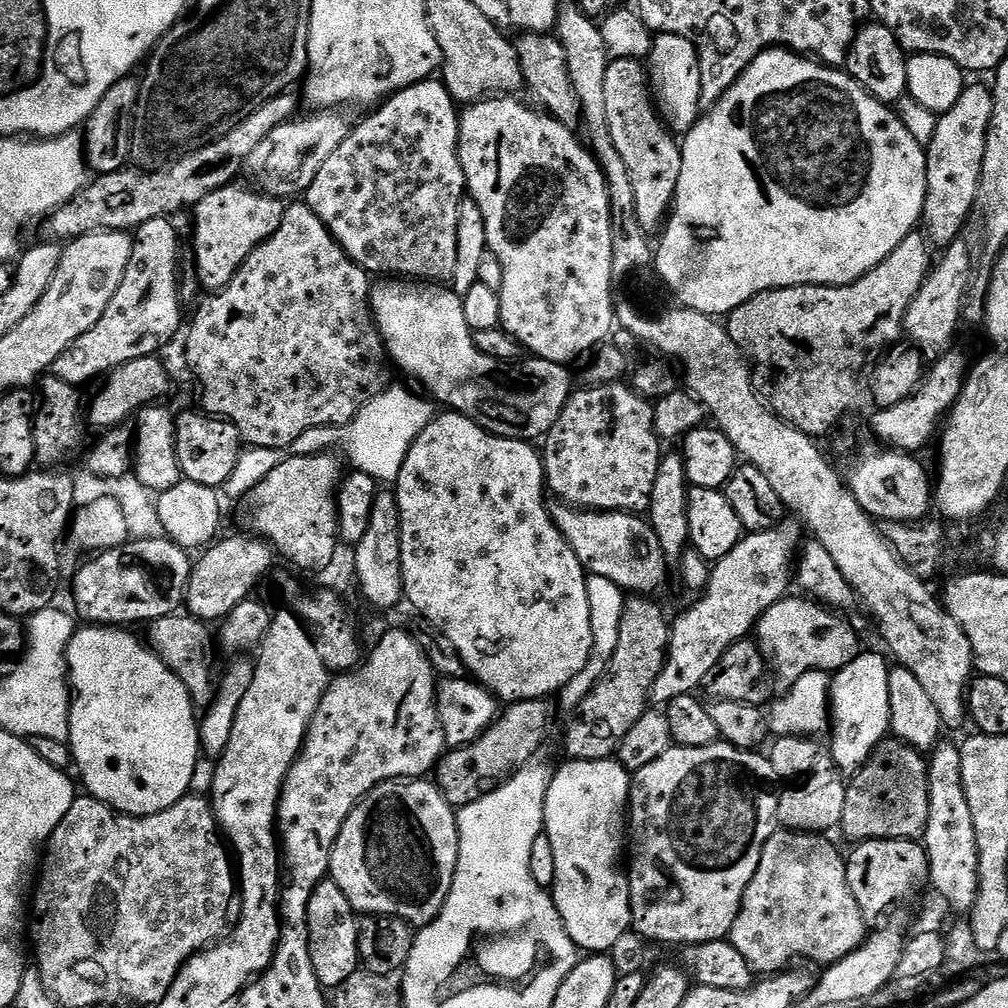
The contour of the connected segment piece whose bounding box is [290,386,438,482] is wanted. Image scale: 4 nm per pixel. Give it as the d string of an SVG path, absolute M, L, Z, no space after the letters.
M389 386L382 394L366 402L366 406L362 406L362 410L358 410L358 414L348 424L306 430L302 438L292 443L291 455L309 456L339 450L343 459L349 465L352 463L351 467L355 471L365 472L371 480L377 482L394 482L402 470L402 462L406 462L406 454L410 454L410 446L414 446L418 434L422 434L422 430L426 430L426 426L430 426L430 422L438 415L437 405L431 399L423 395L415 396L416 392L411 387L396 387Z

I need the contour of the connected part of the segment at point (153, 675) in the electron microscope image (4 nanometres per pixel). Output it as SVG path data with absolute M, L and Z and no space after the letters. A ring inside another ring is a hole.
M80 626L77 627L76 633L72 635L72 641L68 643L68 651L66 653L68 657L68 683L71 691L74 693L72 696L72 709L70 710L70 734L66 741L69 748L72 749L72 758L74 761L75 771L80 771L80 776L84 779L87 795L94 797L96 800L102 801L103 804L109 804L115 810L115 812L123 812L126 816L149 816L150 814L158 814L162 810L166 810L170 806L174 806L182 797L189 795L190 789L188 788L192 784L192 779L196 776L196 759L201 759L202 753L200 750L200 726L198 723L198 712L192 702L192 696L186 690L186 686L181 682L179 678L170 670L170 666L166 666L166 662L162 662L148 647L147 643L143 639L140 640L135 636L135 631L125 630L120 626Z

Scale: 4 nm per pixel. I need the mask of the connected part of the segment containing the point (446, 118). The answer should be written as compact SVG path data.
M429 78L411 84L401 92L395 92L384 101L383 105L377 107L360 125L353 127L349 136L330 158L323 163L322 168L315 175L306 191L306 202L318 218L330 230L330 234L346 250L348 257L354 261L359 268L369 274L375 274L380 278L403 278L406 281L417 282L448 282L454 274L454 266L458 262L458 206L466 198L466 185L464 183L464 171L460 161L460 112L455 100L452 99L448 88L439 79Z

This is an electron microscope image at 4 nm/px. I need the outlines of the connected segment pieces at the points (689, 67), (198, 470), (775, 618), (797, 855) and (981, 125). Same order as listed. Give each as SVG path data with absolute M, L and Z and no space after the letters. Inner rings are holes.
M678 34L657 35L652 41L652 50L646 57L646 75L654 103L665 125L676 134L690 131L702 115L702 82L695 46Z
M195 411L176 416L176 453L180 475L190 482L198 482L198 486L223 489L230 474L234 474L234 466L242 463L240 431L228 420L219 420L203 411Z
M812 598L792 599L770 606L754 629L754 639L760 645L760 653L770 661L775 687L777 684L780 690L794 686L807 672L835 674L862 651L855 630L840 617L843 615Z
M777 830L766 842L762 850L762 862L758 862L758 870L742 898L740 913L730 937L738 954L746 958L752 969L760 971L761 968L761 973L775 974L785 971L791 965L788 963L799 956L804 960L813 960L819 966L836 964L864 943L866 918L854 894L850 894L847 879L844 879L848 875L845 857L842 852L840 856L839 850L828 838L824 834ZM816 876L840 876L840 880L816 880Z
M969 83L962 98L937 119L934 138L926 146L926 202L922 217L923 231L933 245L952 244L963 233L960 231L968 215L973 215L993 108L991 87L987 83Z

